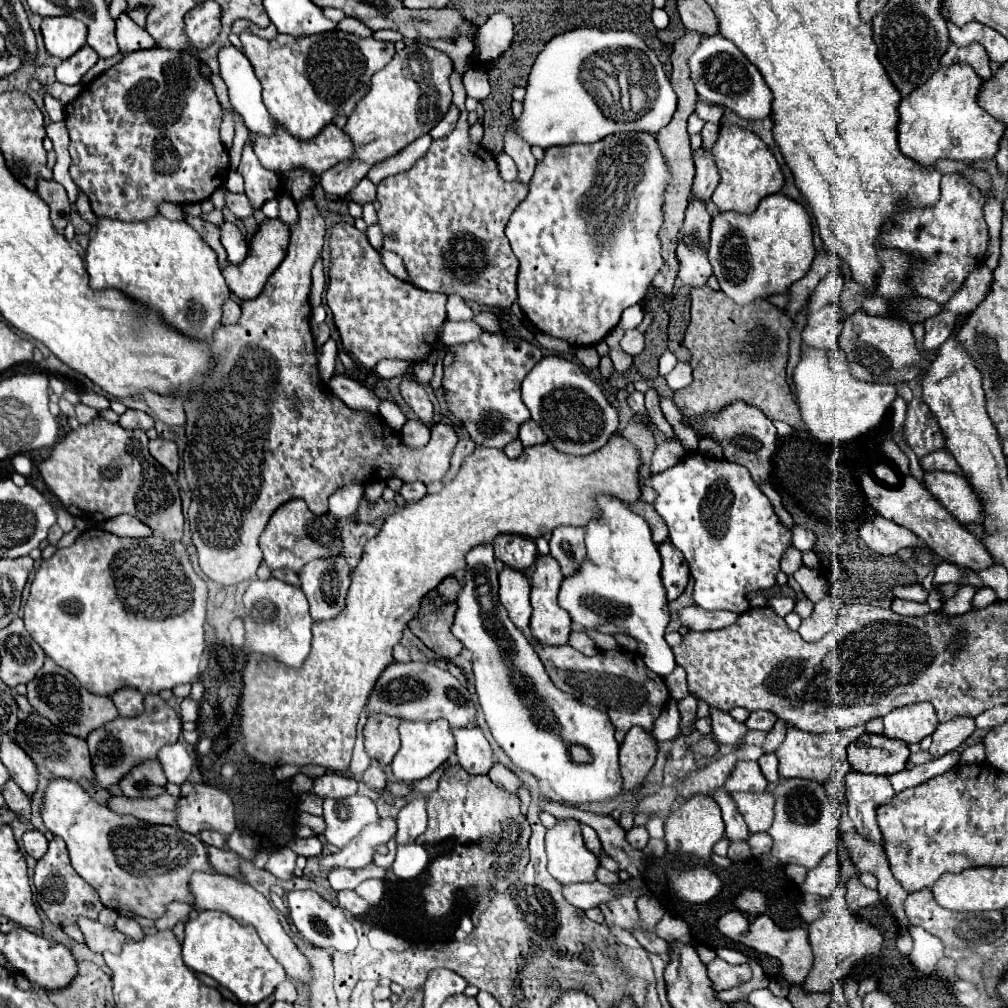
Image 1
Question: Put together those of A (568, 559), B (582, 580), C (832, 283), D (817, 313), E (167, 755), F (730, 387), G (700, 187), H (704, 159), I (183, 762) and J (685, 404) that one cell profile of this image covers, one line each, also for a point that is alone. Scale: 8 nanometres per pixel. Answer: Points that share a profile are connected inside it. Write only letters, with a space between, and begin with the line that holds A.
A
B
C D
E I
F J
G H

